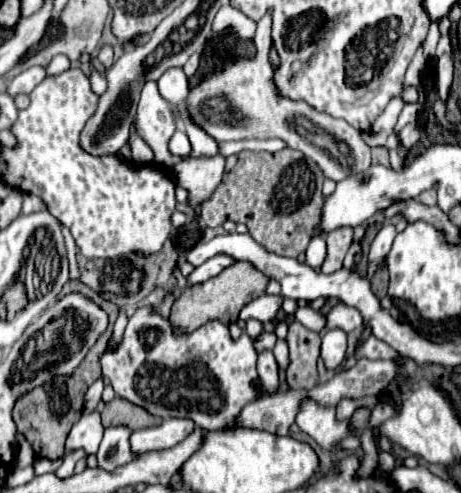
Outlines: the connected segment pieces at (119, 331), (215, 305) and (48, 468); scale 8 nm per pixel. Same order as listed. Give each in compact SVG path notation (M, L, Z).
M120 312L113 326L112 336L107 343L108 348L115 348L117 344L121 342L127 322L128 322L127 316L122 316L122 312Z
M235 262L231 268L225 268L225 272L221 272L219 276L209 278L201 284L193 284L185 292L181 292L181 296L173 304L169 320L179 332L193 332L193 328L199 328L209 320L221 320L225 324L231 324L237 320L239 310L245 304L249 304L253 298L265 292L267 282L267 276L263 272L257 272L257 268L253 268L251 264Z
M63 456L57 458L57 460L51 460L51 458L35 458L35 476L41 476L41 474L47 474L47 472L55 472L59 466L63 464Z

